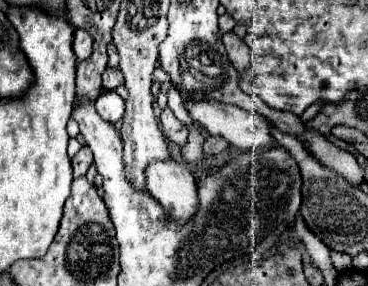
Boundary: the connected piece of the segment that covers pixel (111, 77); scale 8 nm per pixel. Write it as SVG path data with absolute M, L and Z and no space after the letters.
M106 68L106 72L104 72L104 80L102 80L102 86L108 88L108 90L112 90L112 88L116 88L116 86L120 86L120 84L124 84L122 72L120 72L120 70L112 70L112 68Z

